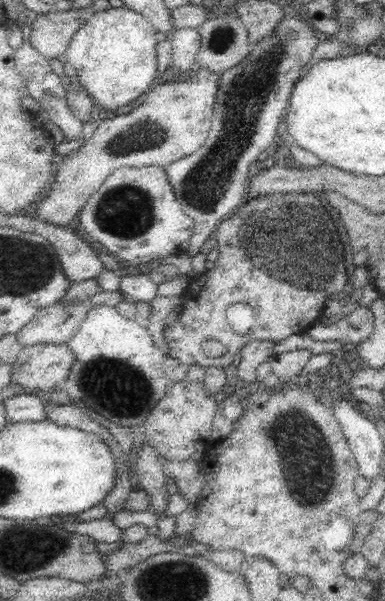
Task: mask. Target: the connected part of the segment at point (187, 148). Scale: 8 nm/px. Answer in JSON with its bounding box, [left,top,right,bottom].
[33,66,220,228]

